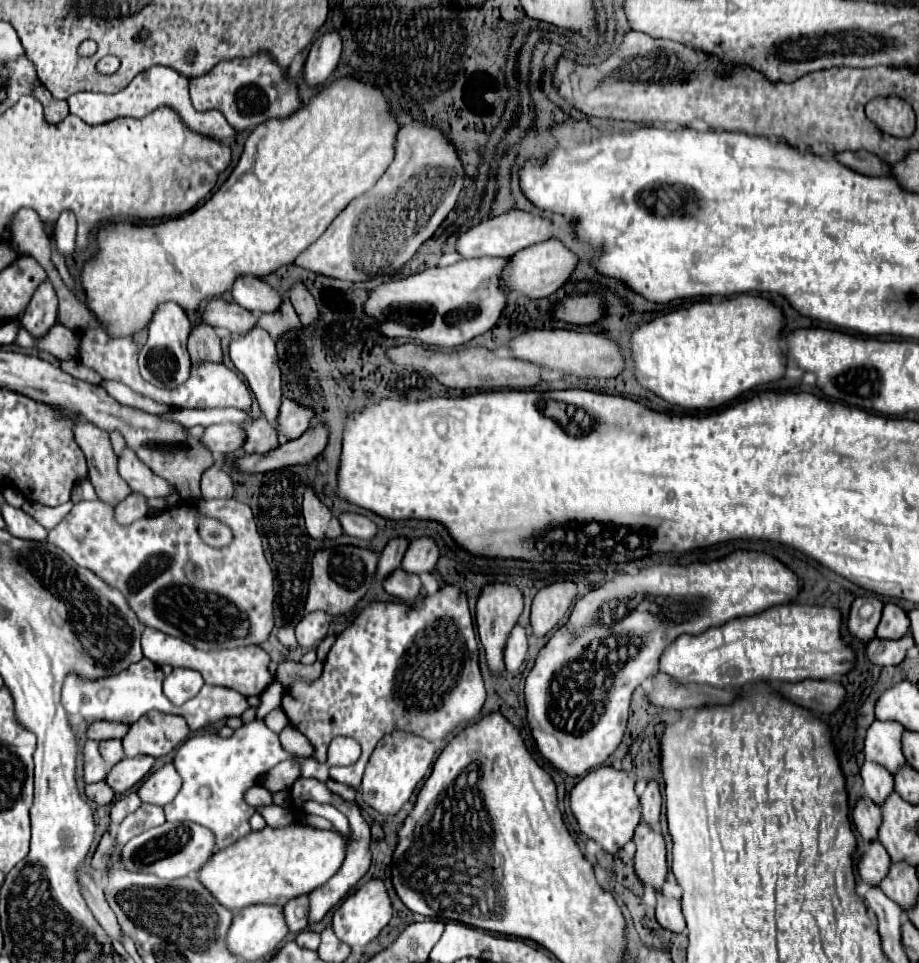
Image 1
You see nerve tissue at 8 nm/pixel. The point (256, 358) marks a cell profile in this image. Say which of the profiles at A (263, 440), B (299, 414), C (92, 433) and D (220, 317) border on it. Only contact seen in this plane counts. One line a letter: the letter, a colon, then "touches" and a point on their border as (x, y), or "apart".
A: touches (268, 422)
B: touches (278, 412)
C: apart
D: touches (244, 332)

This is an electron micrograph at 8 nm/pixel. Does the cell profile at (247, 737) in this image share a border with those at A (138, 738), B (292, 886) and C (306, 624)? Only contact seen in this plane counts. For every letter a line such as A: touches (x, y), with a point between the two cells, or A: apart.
A: touches (183, 741)
B: touches (234, 842)
C: apart

